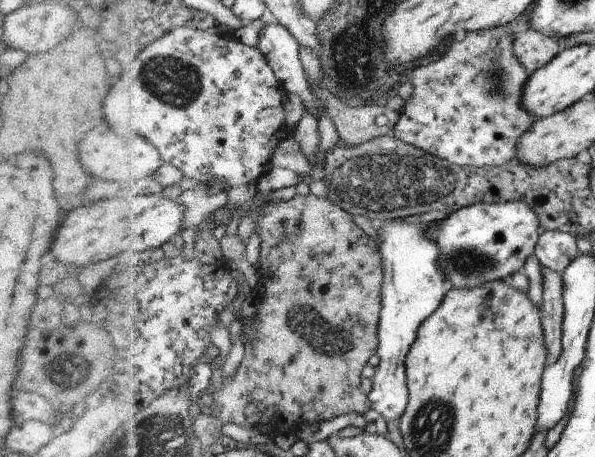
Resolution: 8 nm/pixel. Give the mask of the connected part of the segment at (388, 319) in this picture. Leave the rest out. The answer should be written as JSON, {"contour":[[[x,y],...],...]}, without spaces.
{"contour":[[[403,218],[376,223],[375,227],[382,243],[378,245],[383,267],[381,287],[381,312],[378,324],[376,354],[380,363],[376,366],[373,390],[369,394],[380,415],[390,421],[400,419],[409,405],[409,388],[406,375],[406,359],[421,323],[432,315],[445,299],[444,287],[447,277],[441,270],[441,251],[427,233],[430,224],[410,224]]]}

